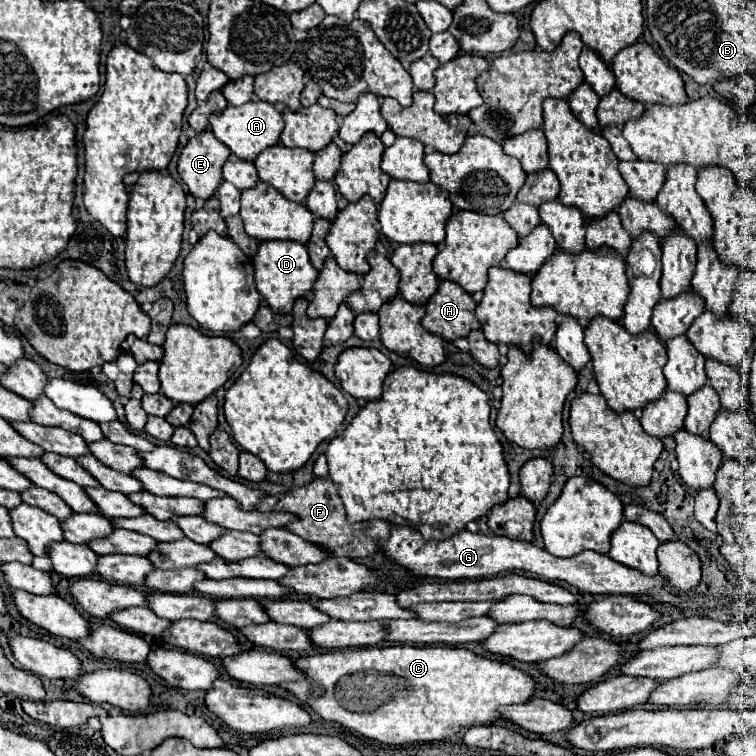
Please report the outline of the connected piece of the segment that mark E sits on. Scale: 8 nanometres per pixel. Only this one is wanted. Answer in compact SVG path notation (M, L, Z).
M209 128L193 136L179 154L177 170L195 198L207 200L221 184L221 168L229 158L229 148L221 144Z

